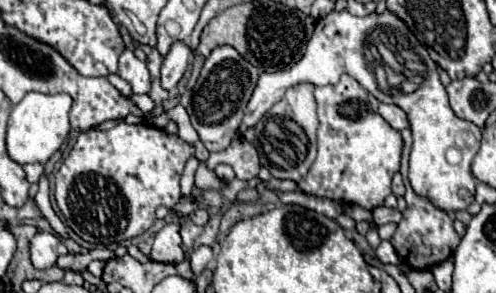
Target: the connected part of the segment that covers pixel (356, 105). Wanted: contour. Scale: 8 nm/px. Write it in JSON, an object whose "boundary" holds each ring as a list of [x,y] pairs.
{"boundary":[[[343,74],[339,84],[315,88],[315,98],[321,122],[317,130],[317,160],[299,180],[299,188],[305,194],[357,204],[367,210],[383,206],[383,200],[391,194],[391,178],[399,172],[401,134],[379,116],[379,102],[349,74]]]}

